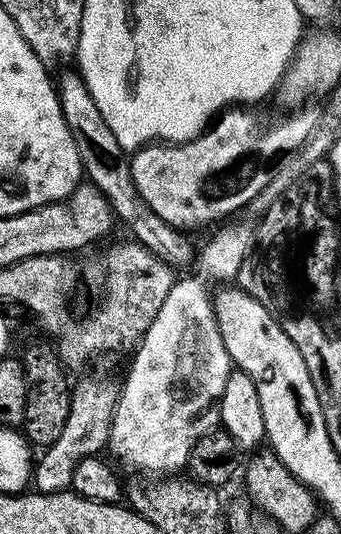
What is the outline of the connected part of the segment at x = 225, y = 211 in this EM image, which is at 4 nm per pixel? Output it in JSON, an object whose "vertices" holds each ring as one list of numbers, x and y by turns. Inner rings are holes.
{"vertices":[[236,105,231,109,225,109,216,116,214,122,207,131,203,131,196,139,185,143,149,143,141,147,139,151,131,156,132,176,134,185,162,221,166,221,172,227,189,229,188,227,204,227,207,223,217,224,219,221,227,220,235,216,235,211,240,211,249,206,266,185,270,185,277,178,276,175,284,167,288,158,295,156,303,148,304,143,314,133,314,129,320,120,320,111,305,105,299,109,289,110,288,115,280,115,276,123,264,127,264,119,255,115,255,110,245,109]]}

